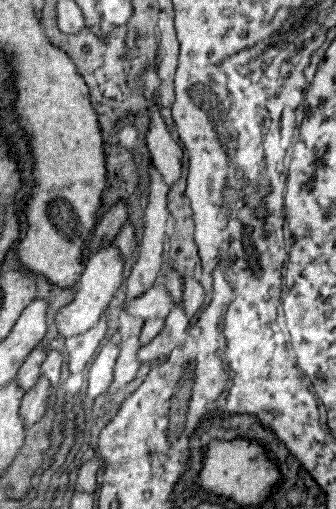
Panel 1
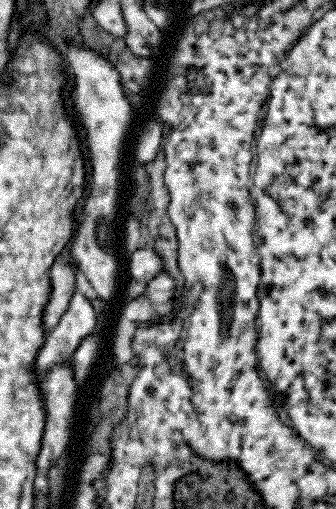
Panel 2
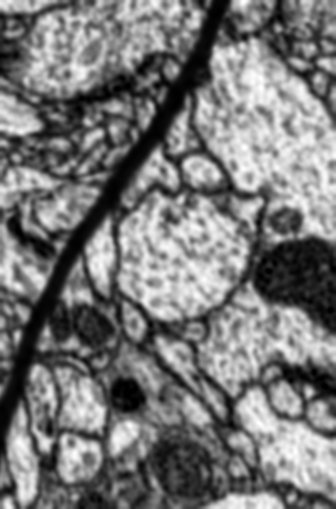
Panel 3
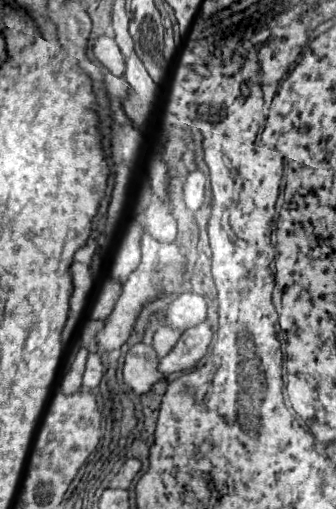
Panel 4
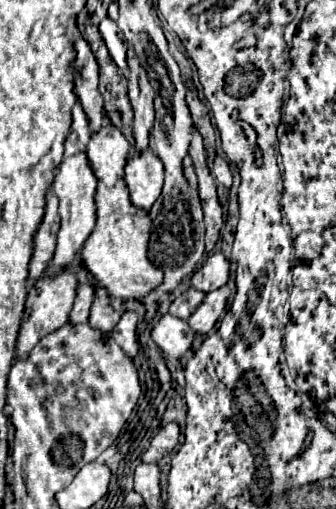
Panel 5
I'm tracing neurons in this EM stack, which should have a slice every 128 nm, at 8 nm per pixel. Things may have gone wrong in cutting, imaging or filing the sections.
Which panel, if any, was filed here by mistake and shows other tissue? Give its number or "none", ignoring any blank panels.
3

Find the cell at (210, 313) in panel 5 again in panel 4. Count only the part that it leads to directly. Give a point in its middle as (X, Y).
(194, 343)

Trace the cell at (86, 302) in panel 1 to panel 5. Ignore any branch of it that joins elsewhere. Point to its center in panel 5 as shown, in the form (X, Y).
(145, 176)

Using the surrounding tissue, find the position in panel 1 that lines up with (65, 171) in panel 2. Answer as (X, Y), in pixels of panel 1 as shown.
(24, 159)

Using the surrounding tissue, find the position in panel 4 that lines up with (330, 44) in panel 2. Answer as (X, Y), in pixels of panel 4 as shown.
(328, 70)

